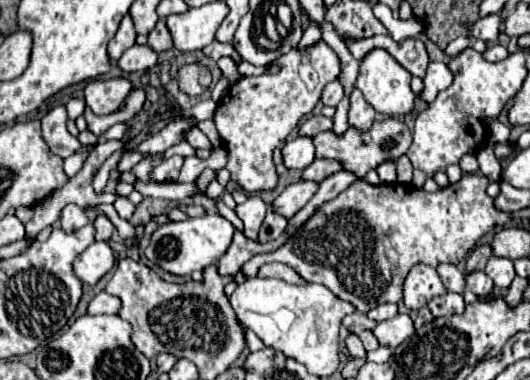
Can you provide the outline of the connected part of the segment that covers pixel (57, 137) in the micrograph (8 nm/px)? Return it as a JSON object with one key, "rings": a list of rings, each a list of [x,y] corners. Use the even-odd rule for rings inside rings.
{"rings":[[[64,106],[52,108],[42,120],[42,136],[48,142],[48,148],[56,156],[72,156],[74,152],[82,150],[82,144],[78,138],[74,138],[66,130],[66,110]]]}

